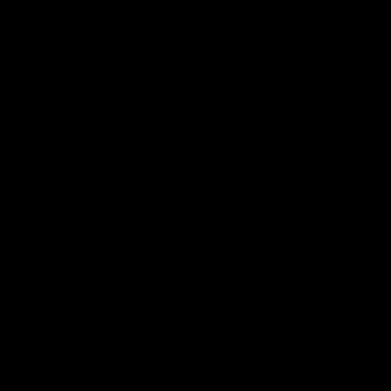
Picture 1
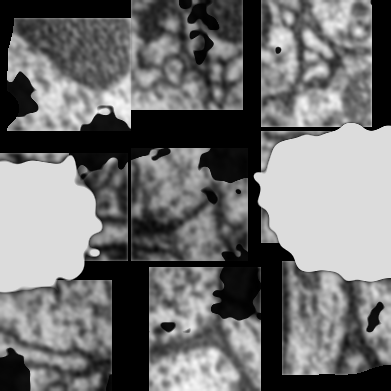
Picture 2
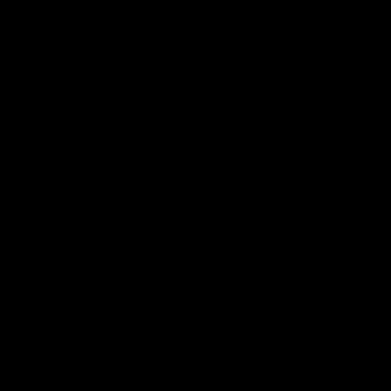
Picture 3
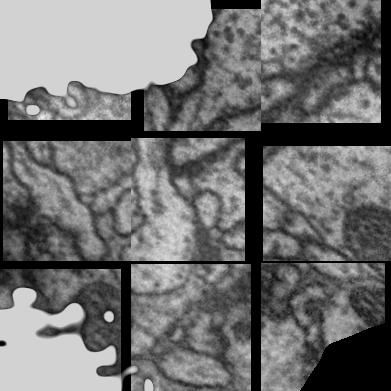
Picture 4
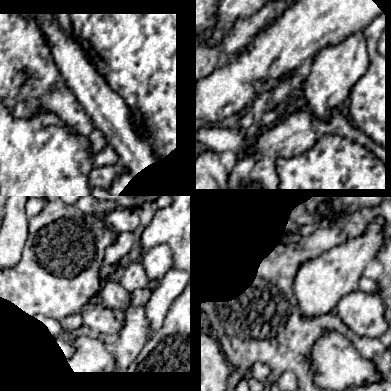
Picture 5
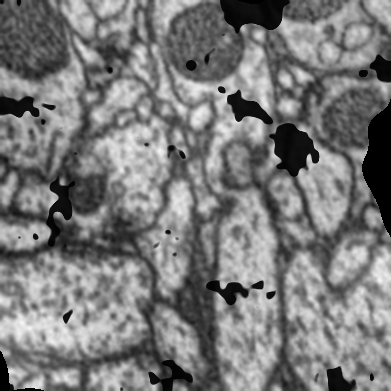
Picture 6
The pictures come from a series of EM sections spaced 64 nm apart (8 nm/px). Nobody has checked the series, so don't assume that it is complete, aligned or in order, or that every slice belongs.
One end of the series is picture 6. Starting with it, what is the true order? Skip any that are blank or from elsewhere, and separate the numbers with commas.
6, 2, 5, 4

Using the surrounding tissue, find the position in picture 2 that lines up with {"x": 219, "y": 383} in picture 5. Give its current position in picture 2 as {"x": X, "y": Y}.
{"x": 333, "y": 27}

